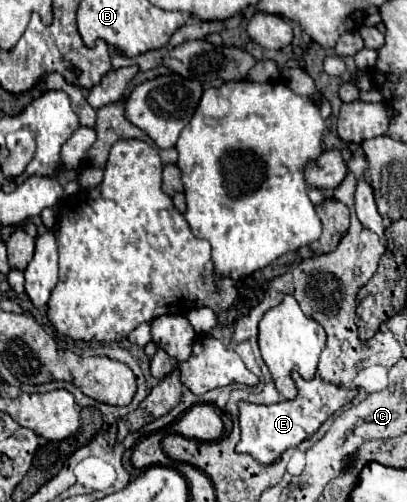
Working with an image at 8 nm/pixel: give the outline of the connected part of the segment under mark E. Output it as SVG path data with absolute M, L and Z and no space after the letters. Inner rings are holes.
M296 371L292 379L298 387L298 395L292 401L280 401L272 405L256 405L248 401L240 401L240 431L242 439L236 445L238 453L248 453L260 463L274 463L286 449L300 445L304 439L314 435L314 431L338 409L350 403L356 395L354 389L344 389L334 383L326 383L320 377L304 381Z

